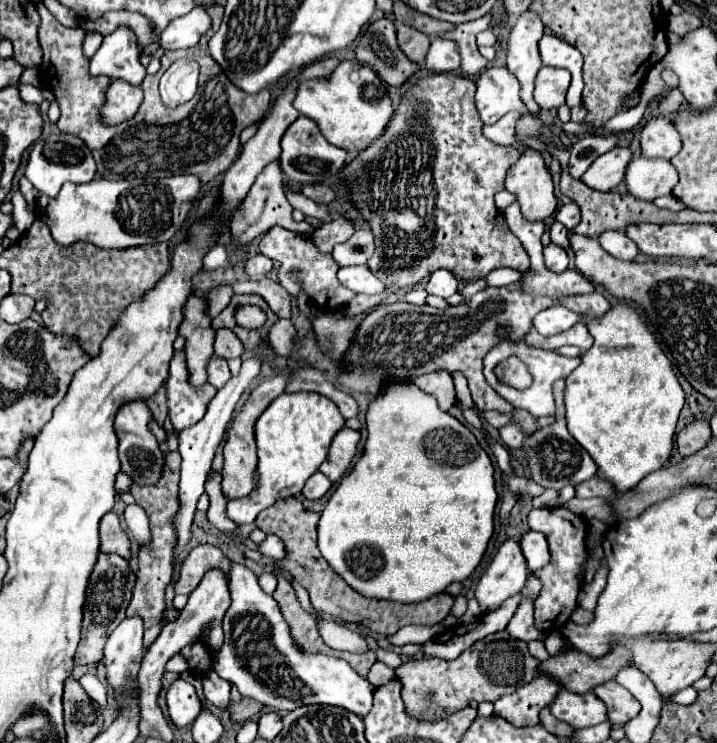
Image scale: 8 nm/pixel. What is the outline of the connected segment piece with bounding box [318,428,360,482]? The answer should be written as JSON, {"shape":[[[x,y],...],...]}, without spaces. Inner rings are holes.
{"shape":[[[342,428],[334,440],[332,446],[328,450],[326,460],[320,464],[320,472],[324,476],[328,476],[332,482],[336,482],[338,478],[342,478],[342,474],[346,472],[346,468],[350,466],[354,454],[356,454],[356,446],[360,440],[360,432],[358,430],[350,430],[350,428]]]}

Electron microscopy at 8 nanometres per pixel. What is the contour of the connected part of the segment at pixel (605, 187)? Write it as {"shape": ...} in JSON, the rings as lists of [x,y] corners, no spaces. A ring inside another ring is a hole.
{"shape":[[[618,146],[598,156],[586,170],[586,174],[582,174],[582,182],[586,182],[594,190],[610,192],[624,180],[624,170],[630,160],[632,160],[632,150]]]}

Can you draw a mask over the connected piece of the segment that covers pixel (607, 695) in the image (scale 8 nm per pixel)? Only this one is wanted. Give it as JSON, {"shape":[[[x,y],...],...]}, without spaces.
{"shape":[[[614,680],[598,686],[594,694],[606,704],[610,724],[626,724],[640,712],[640,702]]]}

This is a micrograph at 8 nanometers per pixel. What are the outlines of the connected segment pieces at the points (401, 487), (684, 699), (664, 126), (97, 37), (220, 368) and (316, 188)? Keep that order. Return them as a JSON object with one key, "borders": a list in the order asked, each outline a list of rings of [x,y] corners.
{"borders":[[[[402,380],[402,382],[390,382],[384,384],[378,394],[368,404],[366,412],[366,428],[368,428],[368,448],[364,446],[364,454],[354,464],[350,474],[342,478],[334,494],[330,496],[326,508],[322,510],[320,524],[318,524],[318,548],[326,562],[346,580],[348,586],[352,586],[356,592],[360,592],[366,598],[382,598],[382,600],[394,600],[402,604],[410,604],[406,598],[422,598],[428,600],[436,594],[442,594],[452,582],[466,580],[482,562],[482,556],[488,548],[488,542],[494,534],[494,508],[498,502],[498,494],[494,488],[494,468],[488,458],[488,454],[480,448],[476,436],[460,424],[454,416],[440,410],[436,398],[424,390],[420,390],[414,382]]],[[[686,688],[686,690],[680,690],[680,692],[676,692],[674,696],[670,696],[670,698],[662,698],[662,702],[664,704],[692,704],[696,700],[696,690],[694,688]]],[[[666,116],[650,118],[642,128],[642,154],[648,158],[670,160],[680,152],[680,134]]],[[[88,32],[86,38],[84,38],[84,56],[90,58],[100,44],[102,44],[102,34],[98,34],[98,32]]],[[[212,356],[210,362],[208,362],[208,382],[220,390],[226,386],[226,382],[230,380],[230,370],[228,370],[228,364],[224,358],[218,358],[218,356]]],[[[308,184],[302,188],[302,194],[308,198],[314,198],[316,202],[324,202],[324,204],[330,204],[336,200],[336,190],[326,184]]]]}

